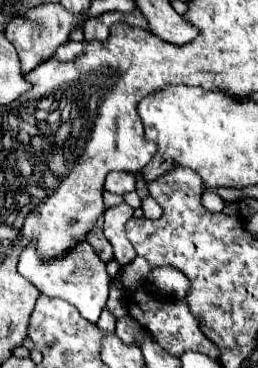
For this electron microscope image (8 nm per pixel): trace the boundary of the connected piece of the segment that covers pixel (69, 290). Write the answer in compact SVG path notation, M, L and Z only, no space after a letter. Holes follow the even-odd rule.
M35 241L31 245L27 245L19 257L19 273L23 275L25 271L33 271L33 267L37 265L37 273L31 273L31 283L45 295L49 297L59 297L59 299L65 299L69 301L71 305L75 305L79 309L79 313L91 321L91 323L97 323L105 303L107 303L107 297L109 297L109 283L111 283L111 277L107 273L107 263L101 261L95 253L95 249L89 245L87 241L81 241L72 248L65 257L53 257L49 261L43 261L37 253L37 245ZM41 263L51 263L51 267L39 267Z

